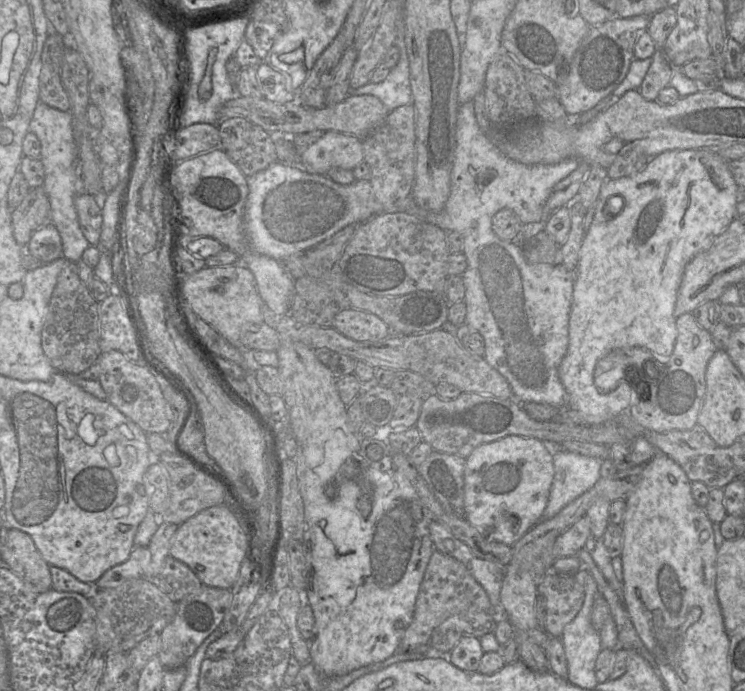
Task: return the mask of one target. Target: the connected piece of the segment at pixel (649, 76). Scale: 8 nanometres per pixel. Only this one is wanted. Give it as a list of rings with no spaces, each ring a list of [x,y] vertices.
[[[656,49],[652,55],[652,63],[639,87],[643,98],[655,101],[662,89],[670,83],[673,66],[661,49]]]

